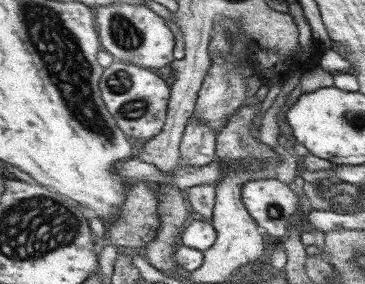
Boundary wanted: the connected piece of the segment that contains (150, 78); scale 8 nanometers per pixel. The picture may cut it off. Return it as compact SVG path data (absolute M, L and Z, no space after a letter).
M114 60L103 72L101 90L103 90L103 98L111 114L116 118L117 124L129 136L143 143L163 131L168 117L172 87L169 88L169 84L161 76L157 76L152 69Z

